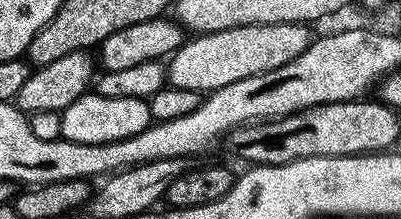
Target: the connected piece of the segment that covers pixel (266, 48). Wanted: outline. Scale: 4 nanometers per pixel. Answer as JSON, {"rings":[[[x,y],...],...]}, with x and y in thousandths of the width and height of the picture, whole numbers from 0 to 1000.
{"rings":[[[711,100],[686,114],[581,119],[566,137],[499,151],[476,178],[459,187],[454,219],[424,251],[426,301],[421,283],[414,306],[424,388],[446,420],[524,420],[561,402],[561,384],[591,384],[591,365],[611,365],[621,347],[681,329],[751,256],[751,237],[761,237],[761,219],[776,205],[781,155],[763,114]]]}

